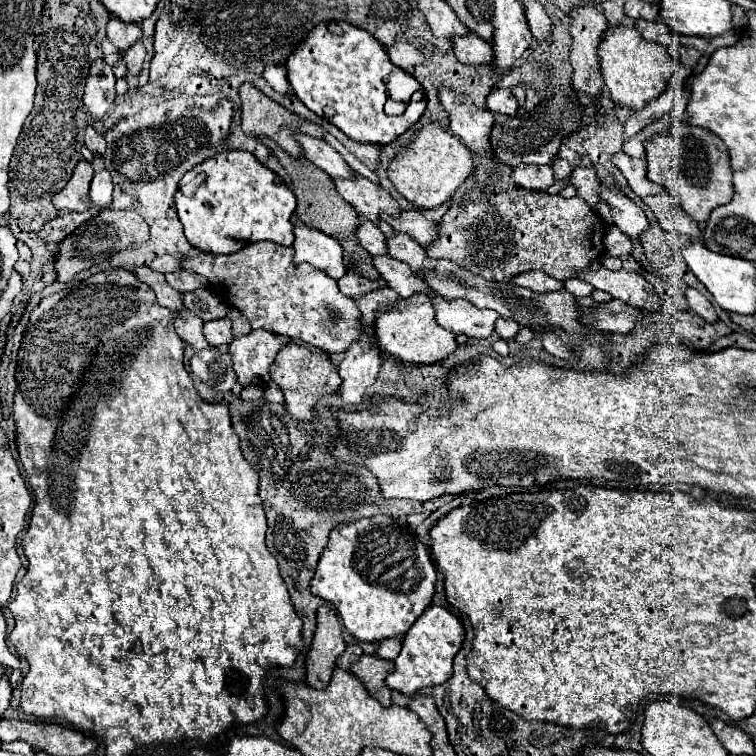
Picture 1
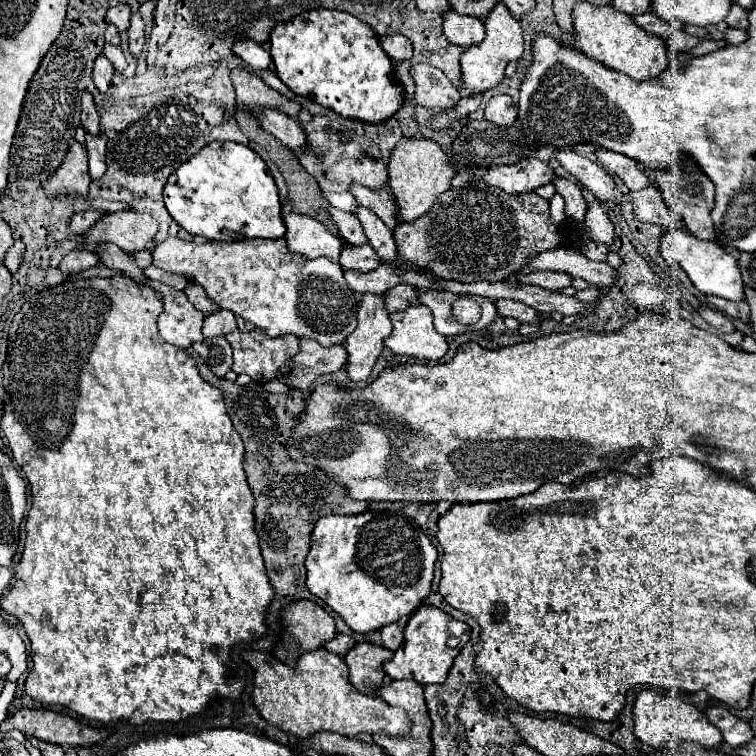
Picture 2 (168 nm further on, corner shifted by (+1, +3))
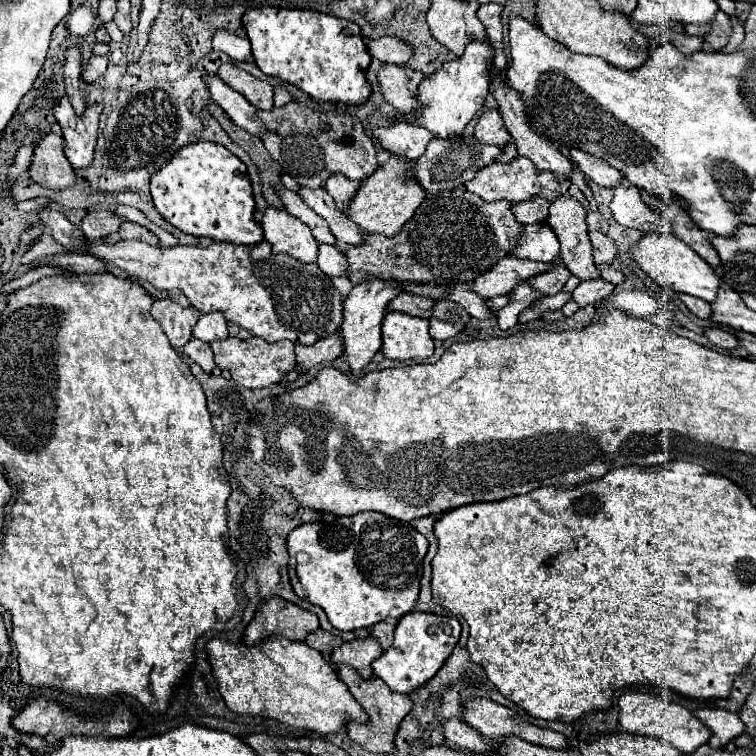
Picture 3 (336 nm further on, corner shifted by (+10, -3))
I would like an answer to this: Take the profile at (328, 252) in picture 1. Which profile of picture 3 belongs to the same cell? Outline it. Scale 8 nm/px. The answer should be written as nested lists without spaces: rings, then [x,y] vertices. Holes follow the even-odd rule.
[[[268,207],[260,221],[264,229],[264,239],[272,245],[272,251],[286,253],[302,263],[316,263],[318,259],[318,241],[312,231],[304,227],[296,217],[286,211]]]

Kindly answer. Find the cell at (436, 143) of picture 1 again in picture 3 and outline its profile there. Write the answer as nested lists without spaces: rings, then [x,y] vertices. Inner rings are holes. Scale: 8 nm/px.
[[[392,155],[382,167],[376,169],[374,175],[370,175],[362,183],[362,187],[358,189],[352,201],[348,217],[352,217],[352,221],[356,221],[360,229],[366,233],[380,233],[386,237],[396,235],[402,229],[402,225],[420,207],[420,203],[424,201],[424,193],[426,193],[424,187],[418,183],[418,179],[412,177],[412,167],[414,167],[412,159]]]

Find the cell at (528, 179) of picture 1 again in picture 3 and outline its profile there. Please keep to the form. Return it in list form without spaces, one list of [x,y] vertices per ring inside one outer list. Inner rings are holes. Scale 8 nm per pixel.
[[[516,157],[514,161],[510,163],[492,163],[484,169],[480,169],[476,173],[476,177],[468,183],[464,183],[464,187],[476,195],[480,195],[484,201],[498,201],[498,199],[506,199],[510,203],[520,203],[520,201],[526,201],[534,195],[542,195],[542,197],[548,197],[550,201],[556,201],[556,197],[560,195],[560,189],[558,189],[558,181],[556,181],[556,175],[550,173],[550,171],[540,171],[534,167],[534,163],[530,159],[524,159],[524,157]]]

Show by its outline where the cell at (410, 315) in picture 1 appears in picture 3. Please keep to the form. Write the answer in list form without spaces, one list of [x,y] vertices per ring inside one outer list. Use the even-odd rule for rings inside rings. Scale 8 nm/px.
[[[390,311],[382,323],[382,353],[388,359],[428,359],[434,353],[434,341],[428,335],[428,319]]]

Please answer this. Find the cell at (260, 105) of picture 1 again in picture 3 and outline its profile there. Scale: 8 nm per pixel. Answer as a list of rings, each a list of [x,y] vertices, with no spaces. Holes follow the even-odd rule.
[[[226,63],[220,67],[218,77],[238,93],[242,93],[256,109],[270,111],[274,107],[274,89],[268,81],[260,81],[250,73]]]

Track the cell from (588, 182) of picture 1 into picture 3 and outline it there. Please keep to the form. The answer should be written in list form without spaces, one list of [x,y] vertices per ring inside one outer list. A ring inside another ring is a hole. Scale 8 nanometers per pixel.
[[[590,231],[590,241],[592,241],[592,255],[594,263],[612,263],[616,259],[616,245],[608,235],[602,235],[600,231]]]

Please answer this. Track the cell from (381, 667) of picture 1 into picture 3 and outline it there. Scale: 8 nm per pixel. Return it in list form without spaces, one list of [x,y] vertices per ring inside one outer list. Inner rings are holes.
[[[366,637],[366,639],[354,639],[350,643],[344,643],[342,647],[336,647],[336,651],[332,651],[330,655],[330,661],[334,665],[354,667],[362,679],[370,679],[372,661],[378,659],[380,655],[382,655],[382,649],[378,647],[376,639]]]

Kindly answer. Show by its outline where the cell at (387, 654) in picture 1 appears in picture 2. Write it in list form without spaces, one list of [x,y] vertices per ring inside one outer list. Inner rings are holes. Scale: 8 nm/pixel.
[[[393,623],[393,625],[385,625],[381,629],[381,645],[395,651],[401,643],[403,643],[403,629],[399,623]]]

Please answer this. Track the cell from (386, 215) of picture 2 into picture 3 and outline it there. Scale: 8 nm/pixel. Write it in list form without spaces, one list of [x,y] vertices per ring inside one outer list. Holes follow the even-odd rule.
[[[332,175],[328,181],[326,181],[326,191],[334,197],[336,201],[336,207],[342,211],[342,213],[348,213],[350,209],[350,203],[360,187],[360,183],[356,181],[348,181],[344,175]]]

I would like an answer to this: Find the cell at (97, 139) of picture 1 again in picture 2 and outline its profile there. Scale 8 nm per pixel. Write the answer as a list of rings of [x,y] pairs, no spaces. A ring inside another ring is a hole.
[[[85,91],[81,95],[81,125],[85,127],[85,131],[89,133],[99,133],[101,125],[99,125],[99,113],[95,109],[93,103],[93,95],[89,91]]]

